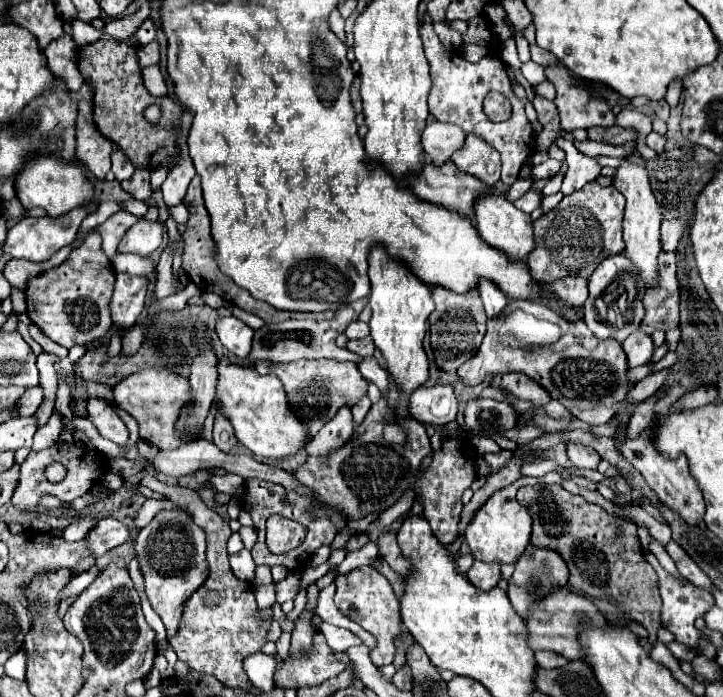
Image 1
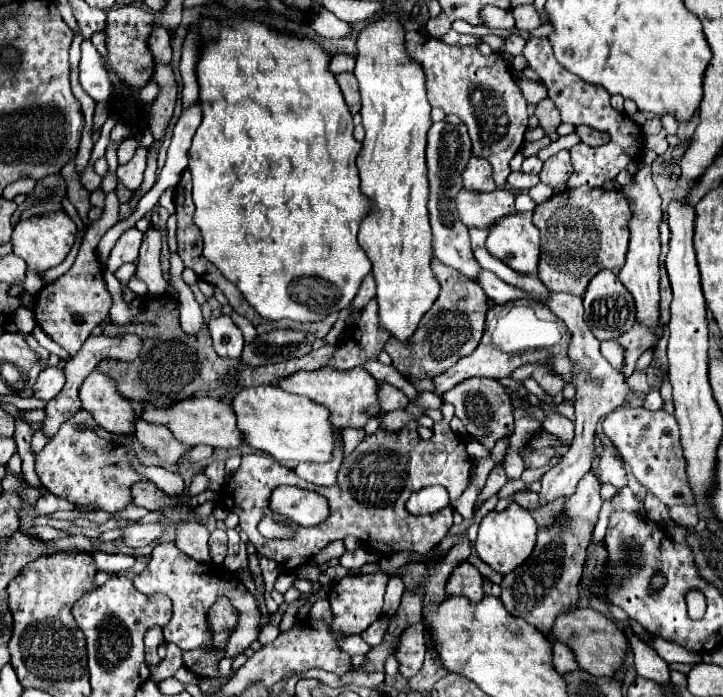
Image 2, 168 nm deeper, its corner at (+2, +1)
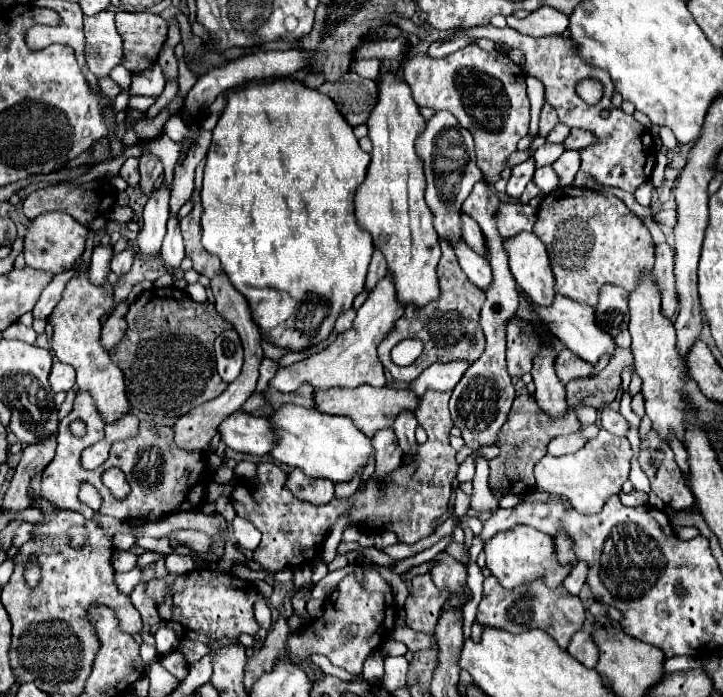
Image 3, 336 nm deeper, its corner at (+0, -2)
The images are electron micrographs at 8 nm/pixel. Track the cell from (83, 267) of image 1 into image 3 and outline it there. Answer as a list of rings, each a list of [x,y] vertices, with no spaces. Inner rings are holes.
[[[87,272],[69,280],[61,302],[55,306],[49,322],[53,324],[51,350],[59,362],[65,362],[77,370],[77,386],[87,390],[105,422],[113,422],[129,412],[129,402],[125,396],[125,380],[119,366],[109,358],[109,352],[101,346],[101,318],[113,308],[113,298],[103,290],[103,286],[93,286],[87,278]]]

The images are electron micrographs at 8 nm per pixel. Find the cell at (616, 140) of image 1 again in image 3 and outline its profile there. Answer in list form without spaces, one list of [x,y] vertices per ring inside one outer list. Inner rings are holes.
[[[571,128],[571,132],[569,132],[569,136],[565,138],[565,142],[563,142],[563,146],[569,150],[581,150],[581,148],[585,148],[585,146],[589,146],[589,144],[593,144],[595,140],[593,140],[595,136],[591,134],[591,132],[585,132],[585,130],[577,130],[577,128]]]

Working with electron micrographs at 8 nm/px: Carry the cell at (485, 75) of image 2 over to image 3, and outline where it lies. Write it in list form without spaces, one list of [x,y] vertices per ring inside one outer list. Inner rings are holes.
[[[469,44],[439,60],[433,60],[427,54],[411,58],[405,64],[403,78],[409,84],[417,106],[449,110],[459,124],[473,134],[477,166],[489,184],[499,180],[507,158],[517,150],[517,142],[527,136],[529,130],[529,98],[521,66],[501,50],[487,52]]]

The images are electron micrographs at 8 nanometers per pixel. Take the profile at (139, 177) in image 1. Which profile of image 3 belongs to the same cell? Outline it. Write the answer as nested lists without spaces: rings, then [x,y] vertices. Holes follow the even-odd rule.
[[[127,158],[121,172],[119,172],[129,186],[137,186],[139,184],[139,160],[137,158]]]

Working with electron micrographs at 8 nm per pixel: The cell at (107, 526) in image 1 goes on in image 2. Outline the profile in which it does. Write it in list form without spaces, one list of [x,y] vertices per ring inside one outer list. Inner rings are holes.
[[[129,523],[121,531],[123,531],[121,543],[129,549],[145,547],[147,543],[151,543],[163,535],[163,529],[159,525],[145,525],[145,523]]]

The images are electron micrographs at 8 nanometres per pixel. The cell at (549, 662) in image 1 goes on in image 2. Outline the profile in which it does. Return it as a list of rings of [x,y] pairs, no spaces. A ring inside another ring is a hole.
[[[553,643],[553,667],[557,669],[557,673],[567,673],[577,669],[577,661],[575,655],[571,653],[571,649],[567,649],[567,645],[563,643]]]

